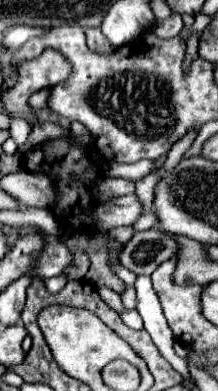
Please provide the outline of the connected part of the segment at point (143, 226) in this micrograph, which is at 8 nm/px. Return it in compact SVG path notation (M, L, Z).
M151 211L148 214L141 215L133 224L133 230L136 232L147 230L149 228L152 228L158 224L157 216L155 216L155 213Z

